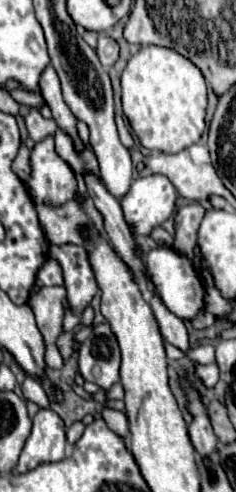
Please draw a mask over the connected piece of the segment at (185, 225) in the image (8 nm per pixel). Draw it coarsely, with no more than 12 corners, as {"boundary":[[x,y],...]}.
{"boundary":[[197,202],[175,214],[173,248],[193,258],[205,208]]}

